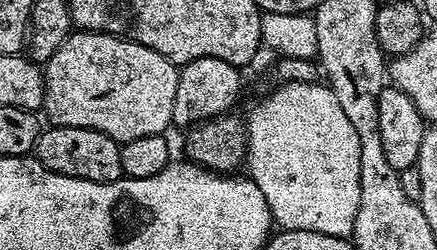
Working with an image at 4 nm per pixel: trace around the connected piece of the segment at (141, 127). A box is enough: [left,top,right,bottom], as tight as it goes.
[42,32,179,143]

